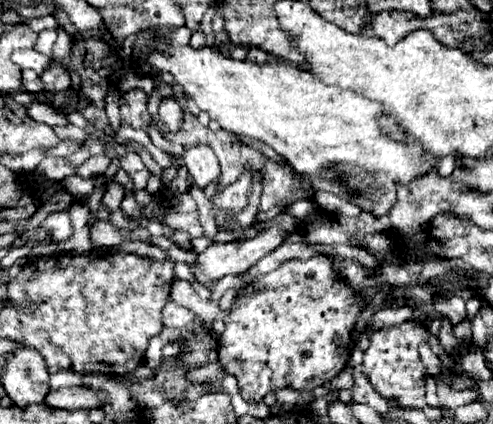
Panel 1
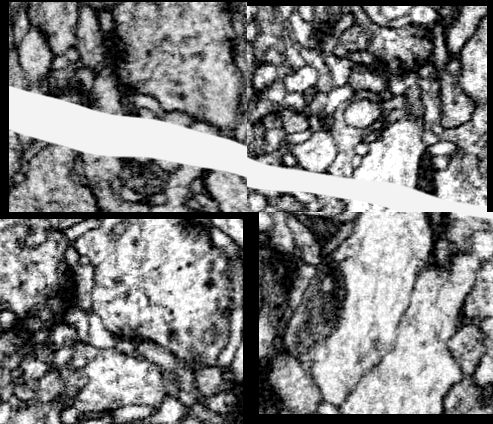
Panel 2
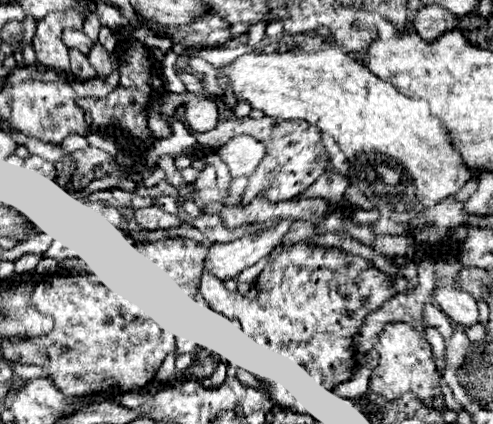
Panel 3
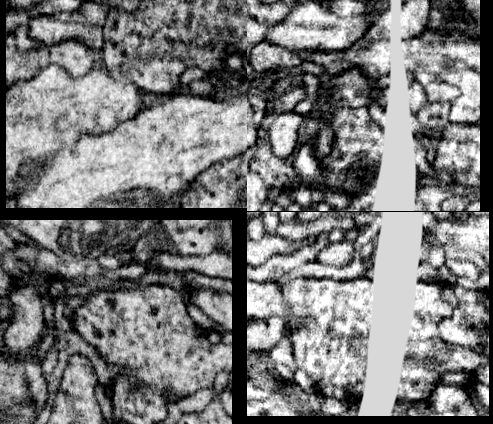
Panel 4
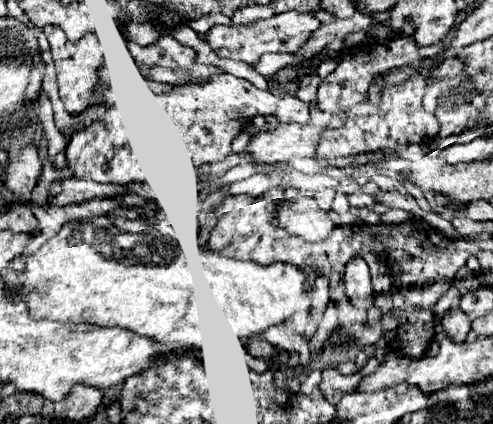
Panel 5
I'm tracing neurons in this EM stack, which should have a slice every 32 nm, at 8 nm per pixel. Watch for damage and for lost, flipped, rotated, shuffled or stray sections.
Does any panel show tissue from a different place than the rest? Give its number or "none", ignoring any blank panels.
none

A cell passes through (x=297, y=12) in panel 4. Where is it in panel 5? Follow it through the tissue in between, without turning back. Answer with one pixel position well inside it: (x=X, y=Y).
(x=374, y=413)

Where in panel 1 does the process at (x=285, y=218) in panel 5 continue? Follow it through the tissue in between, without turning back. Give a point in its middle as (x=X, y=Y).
(x=203, y=163)

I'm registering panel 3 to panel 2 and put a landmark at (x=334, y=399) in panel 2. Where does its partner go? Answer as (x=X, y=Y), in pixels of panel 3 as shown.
(x=461, y=176)

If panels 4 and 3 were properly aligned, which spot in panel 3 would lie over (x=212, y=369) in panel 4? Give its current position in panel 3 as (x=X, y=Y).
(x=244, y=320)

